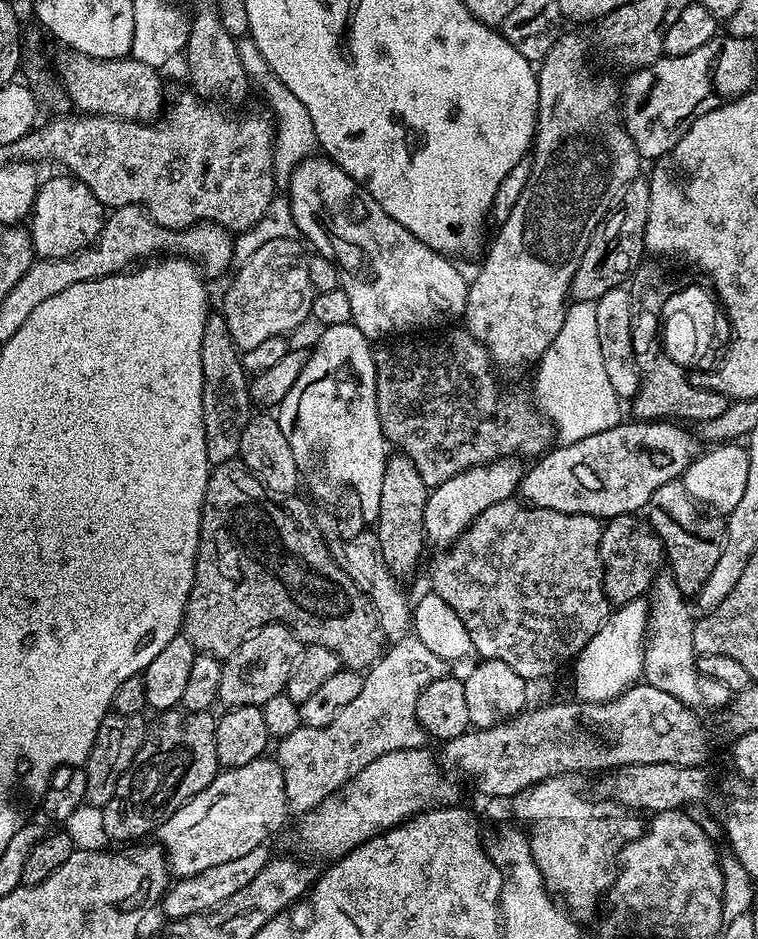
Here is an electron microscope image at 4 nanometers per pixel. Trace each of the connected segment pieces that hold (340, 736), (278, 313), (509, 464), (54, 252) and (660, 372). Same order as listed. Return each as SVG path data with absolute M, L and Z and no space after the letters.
M409 634L403 640L397 640L392 648L383 653L380 659L368 669L362 682L362 690L342 709L342 714L330 722L325 728L305 728L294 730L286 738L282 738L275 745L274 759L276 765L284 775L284 789L288 799L288 807L293 813L303 814L313 812L329 797L337 795L344 785L349 784L361 770L370 766L376 758L382 758L384 754L410 750L411 748L425 747L426 737L422 726L416 717L418 706L418 694L430 686L430 682L438 682L438 678L449 675L449 661L438 658L414 634Z
M276 236L258 245L225 290L222 315L237 348L253 348L275 336L287 337L288 332L311 317L314 289L308 269L309 253L304 252L305 245L296 240Z
M507 456L494 463L471 467L470 470L456 474L449 481L440 483L429 491L426 510L423 511L425 541L436 550L446 550L472 524L478 514L488 510L498 502L511 499L519 489L524 473L523 461L517 456Z
M67 174L45 179L36 192L36 201L30 213L30 235L32 250L39 259L66 258L98 238L106 219L103 204L90 194L90 190L81 180Z
M658 354L643 361L640 388L630 401L632 412L636 415L633 417L640 422L699 422L718 418L718 414L722 414L728 406L729 401L722 394L711 392L709 388L694 386L686 368L674 363L665 354Z

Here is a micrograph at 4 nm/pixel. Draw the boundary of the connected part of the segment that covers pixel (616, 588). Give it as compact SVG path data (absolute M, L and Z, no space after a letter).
M636 514L616 516L607 521L600 530L600 561L604 567L604 597L609 605L619 606L626 602L641 599L649 591L652 581L658 575L656 567L665 563L664 544L660 541L651 523Z

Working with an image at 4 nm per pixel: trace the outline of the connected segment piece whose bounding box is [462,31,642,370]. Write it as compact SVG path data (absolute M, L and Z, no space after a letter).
M568 31L561 34L539 65L536 81L538 82L538 110L536 111L536 138L530 149L532 162L530 178L526 182L522 194L518 194L518 202L514 202L514 210L510 210L510 218L506 218L506 222L495 229L496 237L493 240L491 237L490 243L487 245L488 257L485 258L480 273L474 278L471 277L466 298L466 310L462 317L463 327L467 328L468 333L487 350L488 355L492 357L493 365L500 370L524 368L527 364L535 365L550 346L550 342L554 342L554 338L558 338L558 330L562 330L564 321L564 309L570 303L572 279L578 270L578 262L582 258L582 254L586 254L586 250L592 245L592 237L596 235L609 212L616 207L621 194L624 193L624 188L630 186L630 182L641 175L642 157L638 154L622 119L621 85L615 84L608 76L596 76L591 62L588 61L588 44L582 37L575 36L574 33Z

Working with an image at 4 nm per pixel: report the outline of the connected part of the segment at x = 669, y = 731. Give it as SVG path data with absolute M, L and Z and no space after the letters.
M637 682L631 688L625 690L618 698L607 700L601 704L585 704L583 702L571 702L572 704L548 704L545 708L536 708L525 710L518 716L505 719L503 722L496 723L492 728L477 728L462 733L458 738L443 741L444 748L443 763L449 764L452 768L461 768L470 779L476 783L476 788L480 791L481 797L486 796L502 796L505 798L514 798L518 793L525 792L527 788L533 784L542 782L546 778L554 778L561 774L585 774L584 772L604 772L625 768L631 764L673 764L674 766L686 766L687 768L701 767L708 756L708 736L704 733L704 724L696 717L697 713L686 707L682 702L678 702L678 698L673 698L670 694L664 693L662 690L654 690L654 686Z

